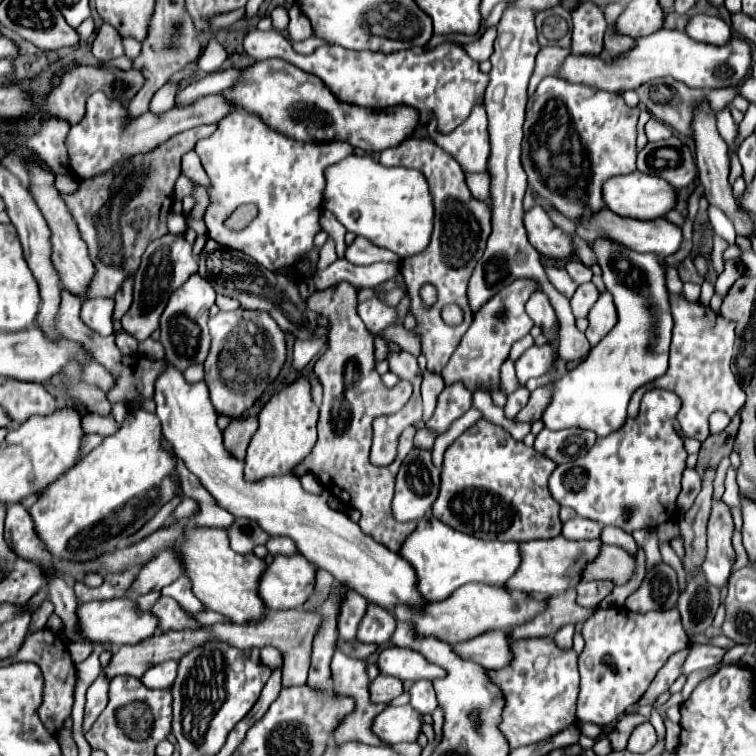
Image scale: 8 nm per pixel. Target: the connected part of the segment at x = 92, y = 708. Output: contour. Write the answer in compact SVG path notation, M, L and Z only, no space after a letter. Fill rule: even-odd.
M100 672L100 676L90 684L88 692L86 692L86 710L84 710L84 732L90 730L90 726L96 722L96 718L100 716L100 712L106 708L108 704L108 678L104 672Z

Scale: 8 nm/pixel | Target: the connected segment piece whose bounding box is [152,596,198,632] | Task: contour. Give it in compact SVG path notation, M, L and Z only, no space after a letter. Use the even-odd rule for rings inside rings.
M160 596L152 608L154 616L158 616L160 626L158 632L166 632L166 630L182 630L182 628L198 628L198 624L194 620L190 620L182 608L178 606L178 602L170 600L168 596Z

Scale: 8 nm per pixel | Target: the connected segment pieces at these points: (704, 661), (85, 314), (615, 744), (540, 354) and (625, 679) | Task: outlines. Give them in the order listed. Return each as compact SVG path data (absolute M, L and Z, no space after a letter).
M692 642L690 650L688 650L688 656L686 656L684 664L682 664L682 672L684 672L684 676L688 676L688 674L692 674L696 670L718 666L722 656L724 656L724 650L718 648L718 646Z
M92 298L82 304L82 320L102 336L114 334L114 300L112 298Z
M622 716L618 722L616 722L616 726L612 728L612 732L608 732L606 736L608 736L608 740L610 740L610 744L612 744L612 750L624 750L626 748L626 742L628 742L628 738L630 738L630 732L638 726L638 724L642 724L646 718L644 716Z
M550 344L528 348L524 352L524 356L518 358L518 362L516 362L516 376L518 376L520 384L524 386L526 380L544 376L548 372L552 360L554 360L554 350Z
M598 608L596 614L584 622L584 650L578 658L578 668L580 668L580 696L578 696L578 708L576 708L576 718L580 724L598 724L606 726L620 718L628 706L640 700L640 696L646 692L650 682L654 680L658 668L662 668L668 658L688 646L688 636L682 628L678 610L670 612L648 612L648 614L636 614L624 608L608 608L602 610Z

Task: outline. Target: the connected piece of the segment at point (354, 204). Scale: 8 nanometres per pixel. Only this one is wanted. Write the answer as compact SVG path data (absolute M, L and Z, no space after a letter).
M352 154L346 160L340 160L338 164L326 170L324 208L332 210L348 232L354 232L356 236L364 236L372 240L376 246L396 252L400 258L408 258L424 252L430 244L434 230L434 202L422 172L410 168L386 168L380 162L372 160L370 156Z

